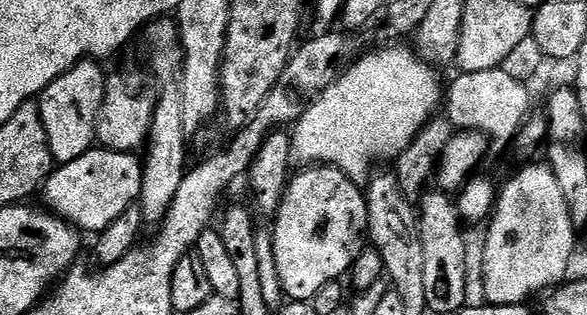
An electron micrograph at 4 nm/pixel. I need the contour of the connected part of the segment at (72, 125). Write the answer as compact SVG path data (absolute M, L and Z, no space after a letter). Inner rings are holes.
M96 60L77 62L39 95L40 111L50 140L50 152L57 163L78 160L78 156L93 149L97 141L96 124L100 121L106 89L106 73L100 66L103 65Z

